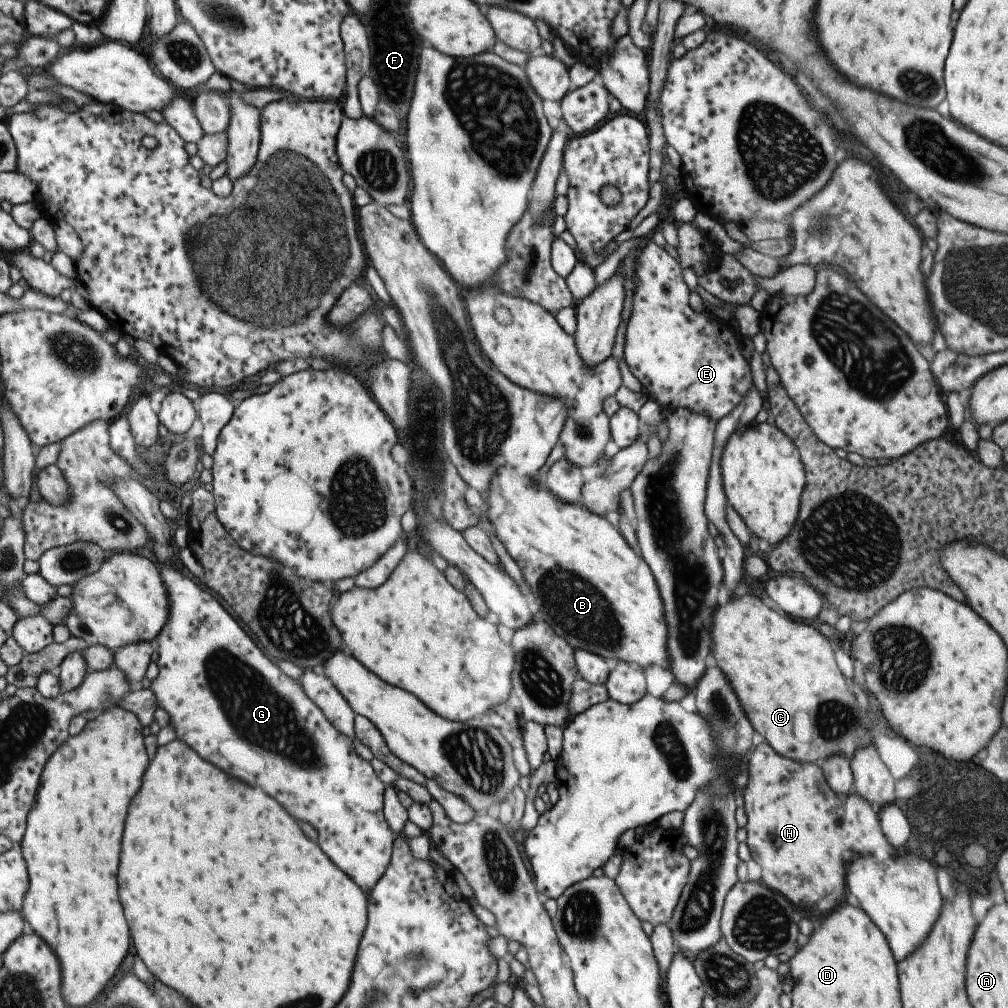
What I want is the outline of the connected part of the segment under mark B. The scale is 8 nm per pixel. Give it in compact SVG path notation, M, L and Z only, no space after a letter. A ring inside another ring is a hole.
M506 465L491 478L485 507L487 519L509 557L519 568L528 590L539 605L538 618L551 628L571 649L583 650L609 663L622 661L637 668L657 665L668 670L667 626L663 604L655 580L647 564L623 540L608 519L587 513L580 504L573 505L531 484L531 475L515 471Z

